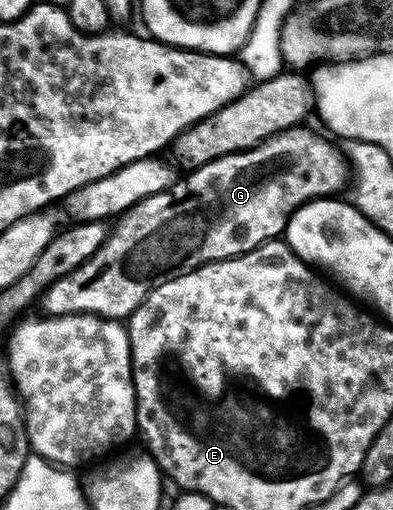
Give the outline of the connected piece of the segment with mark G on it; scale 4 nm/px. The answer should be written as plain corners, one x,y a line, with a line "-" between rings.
306,127
289,129
283,133
278,133
274,137
269,137
262,145
255,145
252,149
245,149
242,153
233,153
219,161
208,163
203,169
193,170
186,178
179,180
168,191
164,191
160,195
148,198
139,205
129,209
122,214
117,222
118,230
113,230
112,235
107,236
105,242
96,255
92,255
92,259
88,259
88,263
84,263
72,275
68,275
64,279
60,279
53,285
51,289
47,289
44,294
46,300
45,312
55,317
69,317
73,313
85,313
92,317
104,317
111,321
121,322
123,319
129,319
134,316
134,312
141,307
143,301
150,296
153,289
158,289
164,283
168,283
172,279
182,277
186,273
190,273
193,269
199,269
201,265
210,265
213,261
230,261
234,257
242,257
245,253
251,253
254,249
258,249
261,245
266,245
269,241
277,241
285,234
286,228
290,226
290,219
298,210
309,205
312,201
320,201
323,199
333,198
346,185
346,180
351,180
352,169
348,164
348,158
341,148
338,149
333,145
333,140
325,141
322,137
317,137
314,133
309,133

